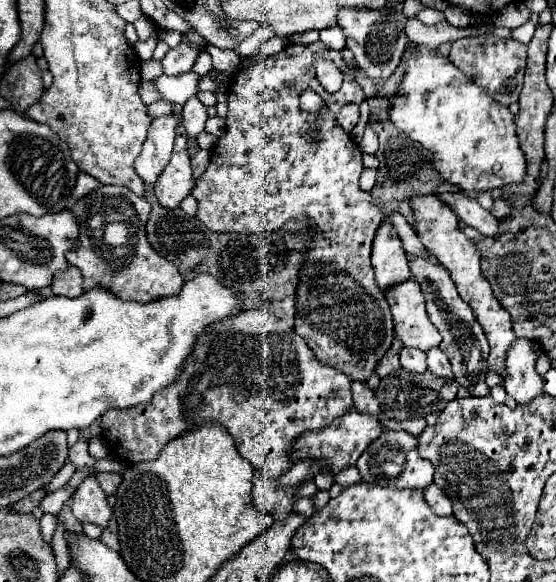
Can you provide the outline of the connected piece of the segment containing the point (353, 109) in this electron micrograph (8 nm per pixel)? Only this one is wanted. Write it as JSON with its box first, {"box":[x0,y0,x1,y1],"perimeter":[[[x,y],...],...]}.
{"box":[337,104,359,132],"perimeter":[[[345,104],[341,108],[341,112],[337,114],[337,120],[339,120],[341,128],[351,132],[355,128],[355,124],[359,122],[359,106],[357,104]]]}

